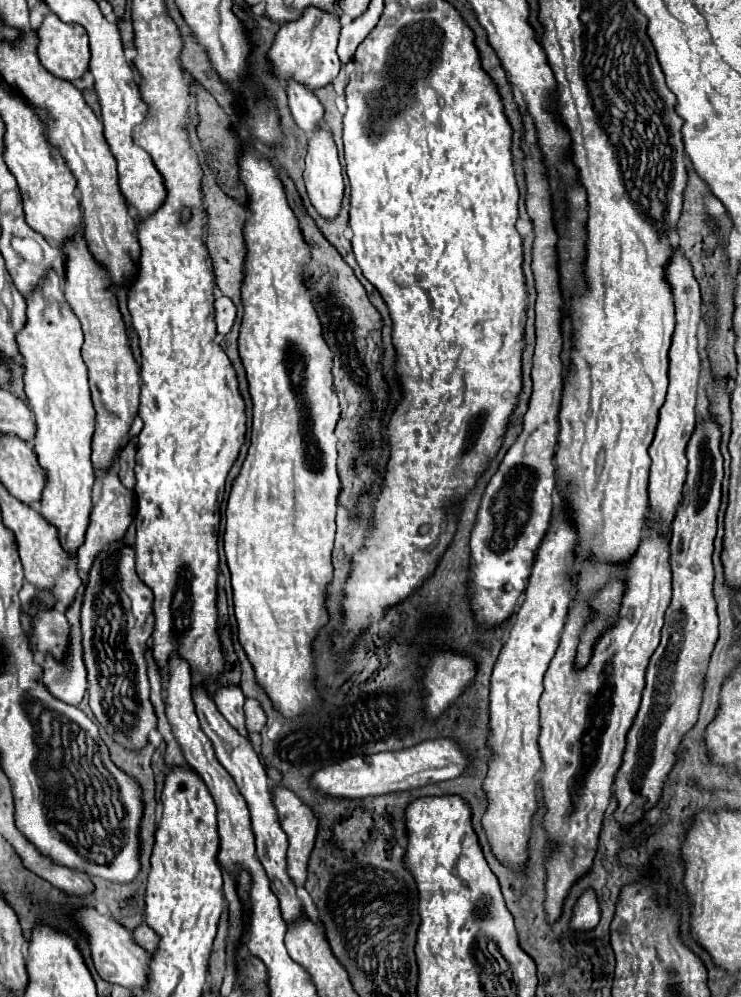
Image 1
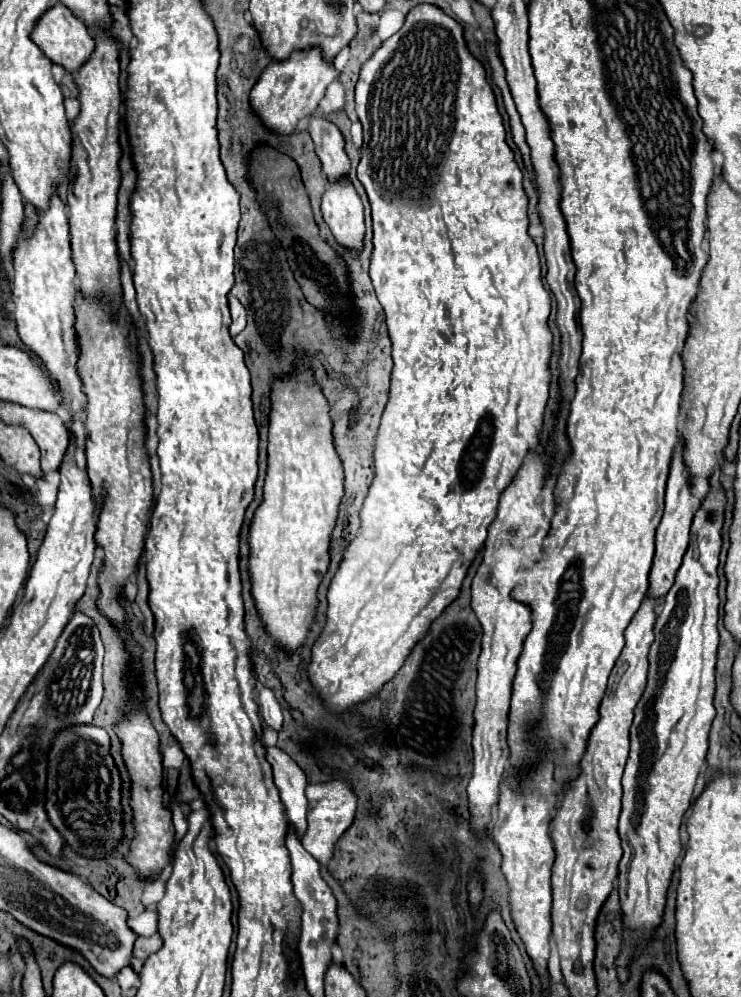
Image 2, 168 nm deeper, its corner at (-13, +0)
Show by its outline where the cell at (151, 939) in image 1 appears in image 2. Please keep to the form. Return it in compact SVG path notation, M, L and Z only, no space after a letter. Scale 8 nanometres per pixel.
M152 934L152 936L138 936L136 938L136 944L134 944L134 958L136 958L136 964L140 964L142 960L146 960L150 954L158 952L162 946L162 938L160 934Z

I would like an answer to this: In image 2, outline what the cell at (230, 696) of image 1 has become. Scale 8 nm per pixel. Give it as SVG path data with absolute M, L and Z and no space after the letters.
M264 744L264 750L266 750L266 760L272 764L274 784L280 790L280 798L286 806L288 822L294 826L296 834L302 836L306 830L306 808L308 808L308 800L304 796L304 788L308 784L306 774L280 748Z

